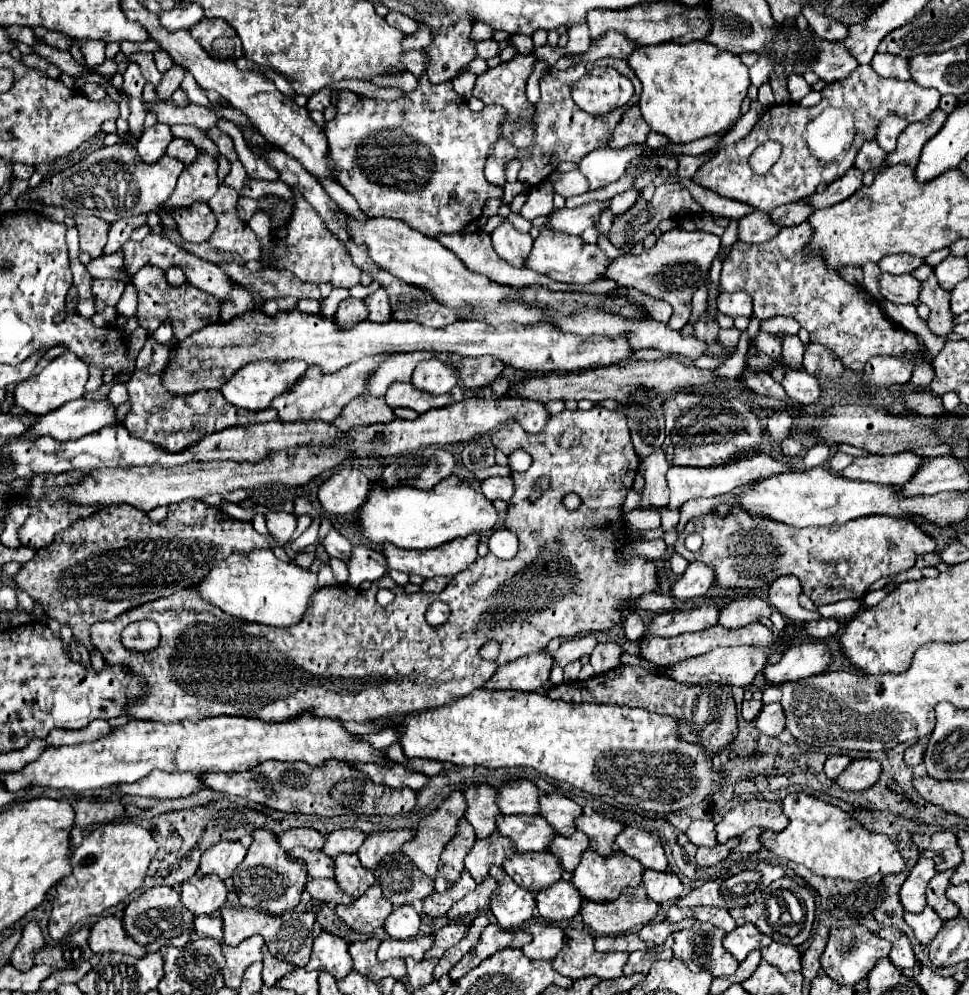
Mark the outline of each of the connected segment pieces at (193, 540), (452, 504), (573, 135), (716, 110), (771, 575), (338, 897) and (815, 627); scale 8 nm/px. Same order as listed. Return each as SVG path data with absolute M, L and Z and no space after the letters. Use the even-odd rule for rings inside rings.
M191 499L191 501L181 501L181 503L175 503L175 505L169 505L169 513L167 513L167 517L165 517L161 523L153 523L153 521L147 517L145 511L135 509L135 507L127 505L127 503L123 503L123 505L103 507L99 513L91 515L89 519L81 519L81 521L73 523L67 531L57 533L55 539L53 539L53 543L51 543L49 547L37 549L35 559L31 559L31 561L27 561L27 563L23 565L23 569L35 569L35 577L33 577L33 573L21 571L21 573L15 575L15 581L17 581L17 585L25 585L25 587L29 587L31 591L35 591L35 599L41 601L41 605L43 605L47 617L53 617L53 619L57 619L59 623L69 623L71 629L73 629L73 635L77 637L77 643L85 645L85 649L91 651L91 649L93 649L93 643L91 643L91 639L89 639L89 629L91 629L91 625L93 625L95 621L103 621L103 619L109 621L109 619L115 619L115 617L119 617L121 613L125 613L127 609L133 609L133 607L137 607L137 605L155 601L155 599L159 599L159 597L169 597L169 595L173 595L173 593L177 593L177 591L181 591L181 589L193 587L193 585L197 585L219 561L225 561L231 553L251 553L251 549L271 549L271 543L273 543L273 541L277 541L273 535L259 535L259 533L253 529L251 521L237 521L237 519L233 519L231 515L223 513L221 509L207 507L203 501L193 501L193 499Z
M451 475L429 491L415 487L387 489L377 483L359 517L361 535L373 543L373 547L393 543L401 549L433 549L457 537L491 531L495 525L495 507L469 483Z
M579 64L565 71L557 71L557 69L549 69L543 73L541 81L539 81L539 89L541 89L541 97L535 105L535 133L537 133L537 145L531 153L527 151L519 151L513 145L509 145L505 139L499 139L495 143L495 153L488 156L484 168L484 173L490 183L498 186L504 186L506 183L504 165L508 161L519 159L523 163L521 171L519 171L519 181L525 185L537 185L541 181L545 181L563 161L571 161L571 163L579 163L589 151L597 149L597 147L605 147L607 139L611 135L611 131L615 131L615 125L619 125L623 113L621 109L613 111L611 115L599 115L599 117L591 117L585 111L581 111L575 101L571 99L571 85L577 82L585 73L589 66Z
M707 41L693 43L659 43L637 47L627 59L631 71L643 83L639 101L645 121L655 133L663 133L671 143L691 143L715 135L735 125L741 117L741 101L747 95L749 73L739 55L719 49Z
M733 509L723 519L715 515L695 517L689 521L689 533L699 533L703 547L689 551L685 547L687 533L681 533L675 551L687 561L709 565L715 571L719 587L755 589L781 575L795 575L803 585L803 593L817 607L843 599L863 599L871 583L907 571L915 565L917 555L931 553L937 545L913 521L899 517L859 517L847 525L797 529L771 519L753 519L741 509ZM889 543L895 543L897 549L889 549Z
M309 879L305 889L313 899L325 901L329 905L339 905L339 903L349 905L353 901L347 893L339 889L339 885L333 879Z
M819 619L819 621L809 621L805 625L805 631L811 635L811 637L817 637L817 639L825 639L825 637L831 637L839 631L839 621L837 619Z

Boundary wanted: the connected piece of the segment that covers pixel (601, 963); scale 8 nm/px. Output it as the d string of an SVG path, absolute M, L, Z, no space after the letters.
M569 929L561 953L553 959L553 969L571 979L595 975L599 979L611 979L623 975L627 953L597 953L595 937L585 929Z

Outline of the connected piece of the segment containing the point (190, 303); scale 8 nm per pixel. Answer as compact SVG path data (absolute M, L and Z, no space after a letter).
M145 265L131 281L139 293L139 311L137 311L139 325L149 333L153 333L161 323L171 321L175 337L179 341L183 341L183 337L189 337L191 333L195 333L195 329L201 329L203 325L211 325L211 321L219 319L217 297L203 293L201 289L195 289L189 283L185 283L181 287L171 287L165 279L165 273L159 267Z

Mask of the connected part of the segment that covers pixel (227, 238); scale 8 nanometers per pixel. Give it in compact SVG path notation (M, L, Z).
M219 185L219 191L211 197L209 207L217 217L217 227L209 237L209 243L223 251L235 251L245 261L261 257L261 245L255 233L237 217L235 203L239 193L229 185Z

